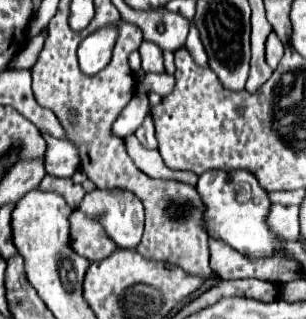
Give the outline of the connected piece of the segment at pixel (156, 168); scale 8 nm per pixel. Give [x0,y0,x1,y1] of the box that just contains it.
[125,135,197,185]

